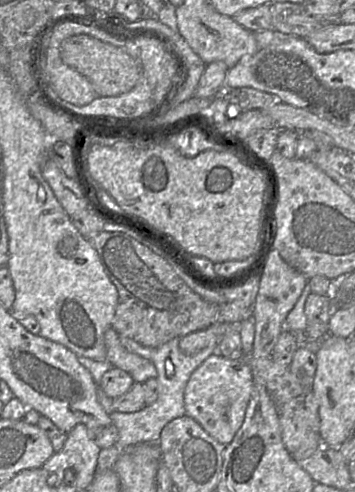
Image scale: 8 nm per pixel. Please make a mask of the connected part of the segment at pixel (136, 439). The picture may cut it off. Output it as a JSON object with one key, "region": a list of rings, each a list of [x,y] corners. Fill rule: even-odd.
{"region":[[[119,336],[119,338],[120,343],[127,351],[151,361],[155,366],[157,370],[156,380],[158,382],[158,397],[154,403],[145,406],[139,411],[122,413],[115,411],[113,407],[113,398],[107,396],[103,390],[98,387],[98,401],[116,427],[118,438],[112,447],[101,449],[97,459],[97,470],[113,469],[119,455],[127,447],[131,447],[138,443],[158,443],[160,433],[164,426],[171,420],[185,415],[184,390],[191,374],[210,355],[218,352],[217,345],[208,345],[196,354],[187,356],[179,349],[178,344],[180,338],[173,338],[165,344],[155,348],[142,346],[125,336]],[[166,360],[170,360],[174,366],[174,373],[171,376],[168,376],[165,371]]]}

